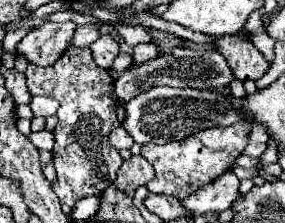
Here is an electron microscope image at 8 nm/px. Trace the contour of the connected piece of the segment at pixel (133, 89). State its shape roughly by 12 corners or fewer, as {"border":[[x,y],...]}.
{"border":[[174,47],[114,81],[122,101],[156,85],[222,89],[234,79],[216,49]]}

